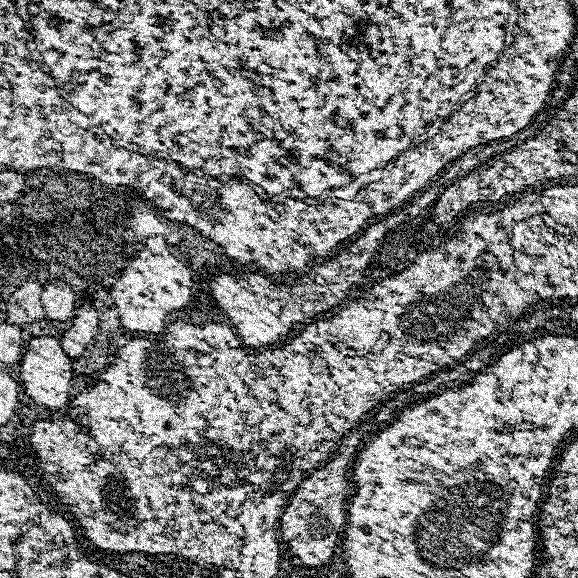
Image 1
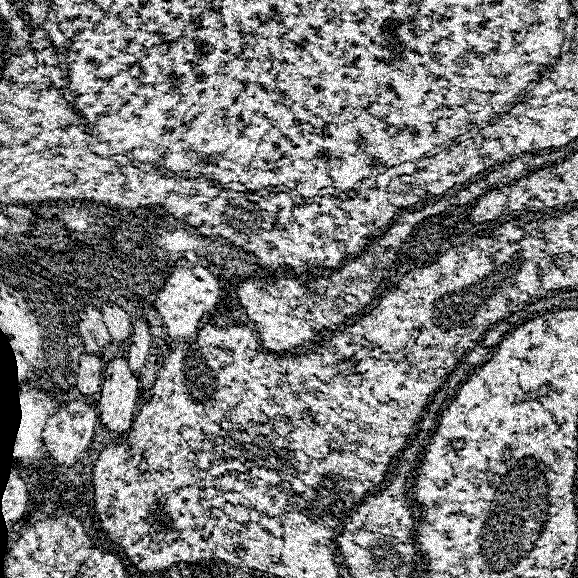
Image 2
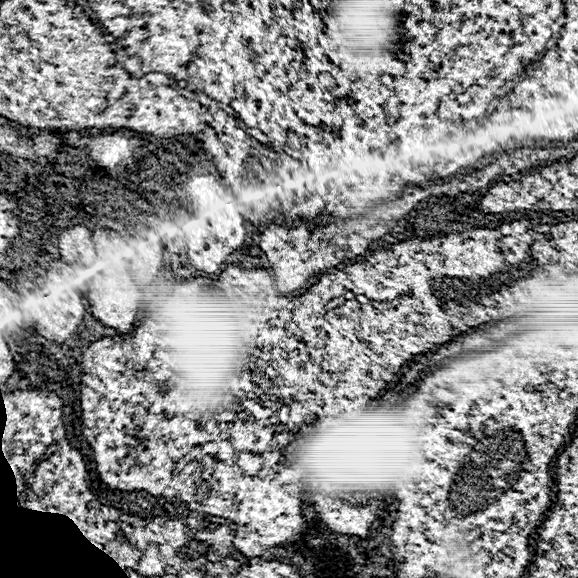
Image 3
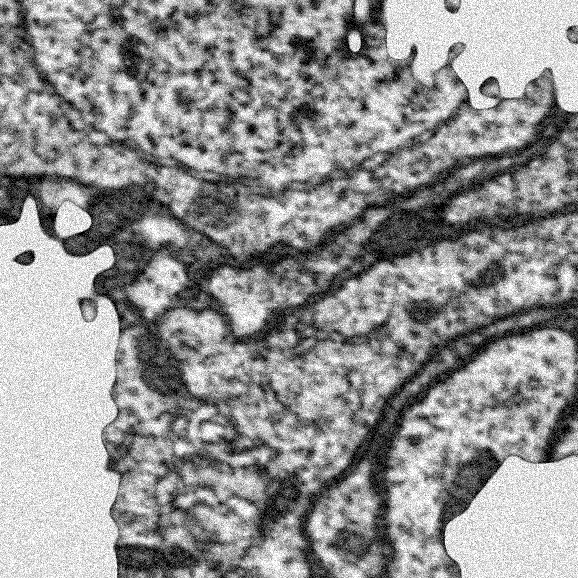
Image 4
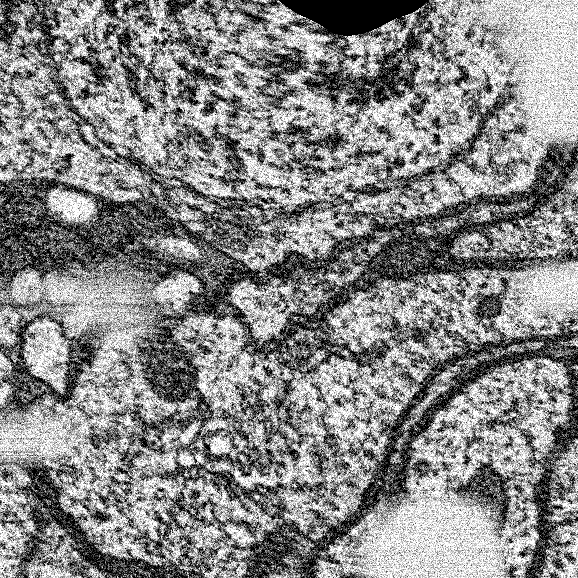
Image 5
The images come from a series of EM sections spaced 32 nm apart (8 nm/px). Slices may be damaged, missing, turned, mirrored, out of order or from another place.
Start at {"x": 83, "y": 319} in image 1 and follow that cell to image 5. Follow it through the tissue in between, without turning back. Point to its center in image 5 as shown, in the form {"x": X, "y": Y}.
{"x": 76, "y": 324}

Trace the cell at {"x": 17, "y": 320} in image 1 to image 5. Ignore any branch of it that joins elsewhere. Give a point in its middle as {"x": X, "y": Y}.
{"x": 25, "y": 290}

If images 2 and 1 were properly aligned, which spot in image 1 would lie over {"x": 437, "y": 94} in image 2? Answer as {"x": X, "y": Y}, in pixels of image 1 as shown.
{"x": 399, "y": 96}

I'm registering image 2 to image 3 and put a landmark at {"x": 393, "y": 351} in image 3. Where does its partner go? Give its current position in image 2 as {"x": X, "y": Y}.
{"x": 413, "y": 400}

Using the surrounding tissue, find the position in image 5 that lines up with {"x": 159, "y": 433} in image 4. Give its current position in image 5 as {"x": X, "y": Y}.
{"x": 165, "y": 443}

